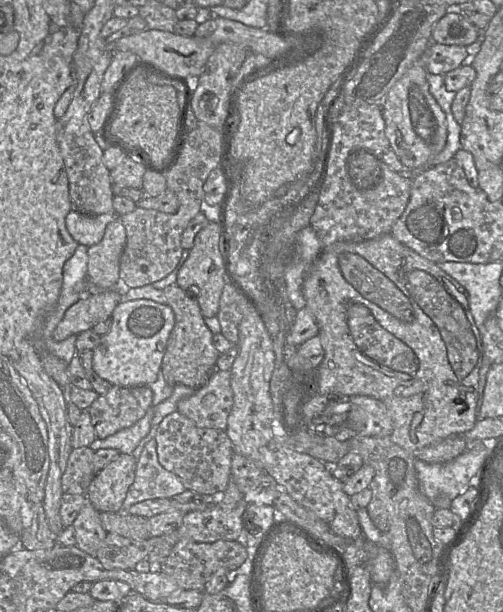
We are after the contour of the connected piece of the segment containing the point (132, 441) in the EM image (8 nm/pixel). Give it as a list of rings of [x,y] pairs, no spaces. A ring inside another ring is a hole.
[[[153,406],[133,426],[124,428],[106,439],[95,439],[90,448],[94,451],[111,448],[121,453],[132,454],[139,442],[149,433],[152,417]]]

